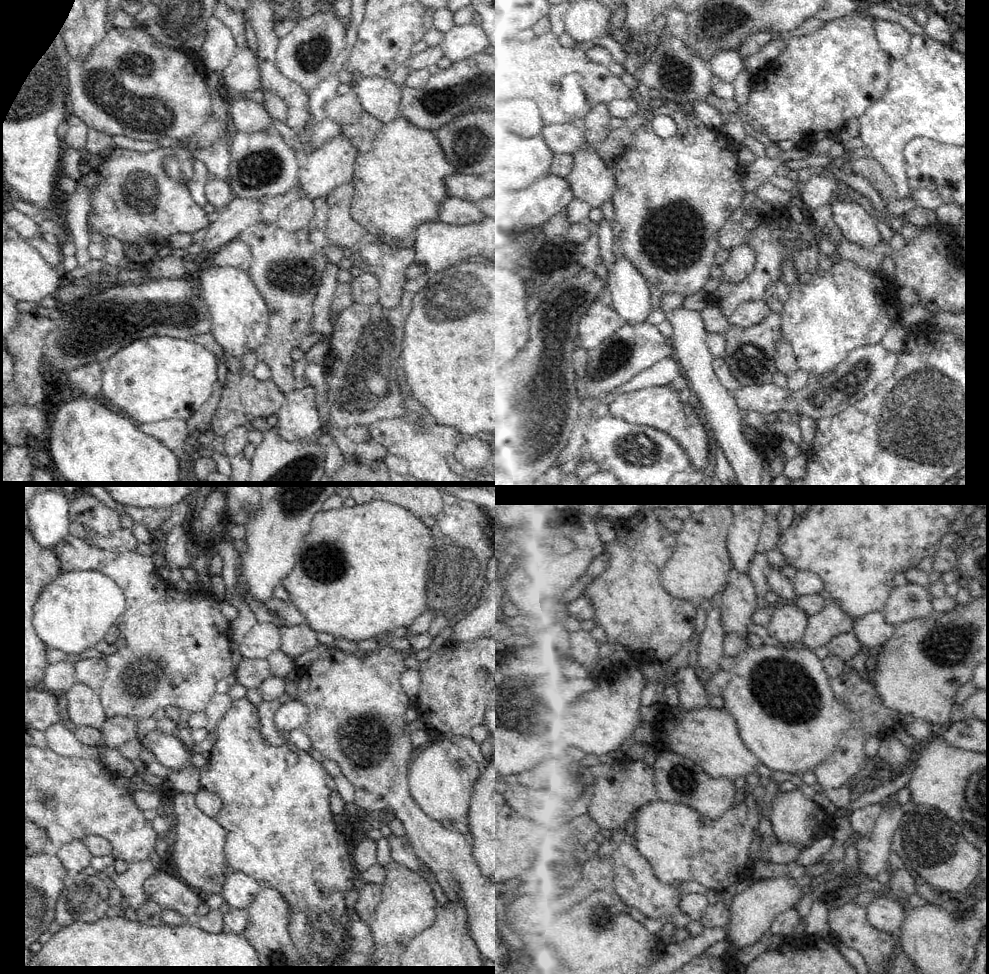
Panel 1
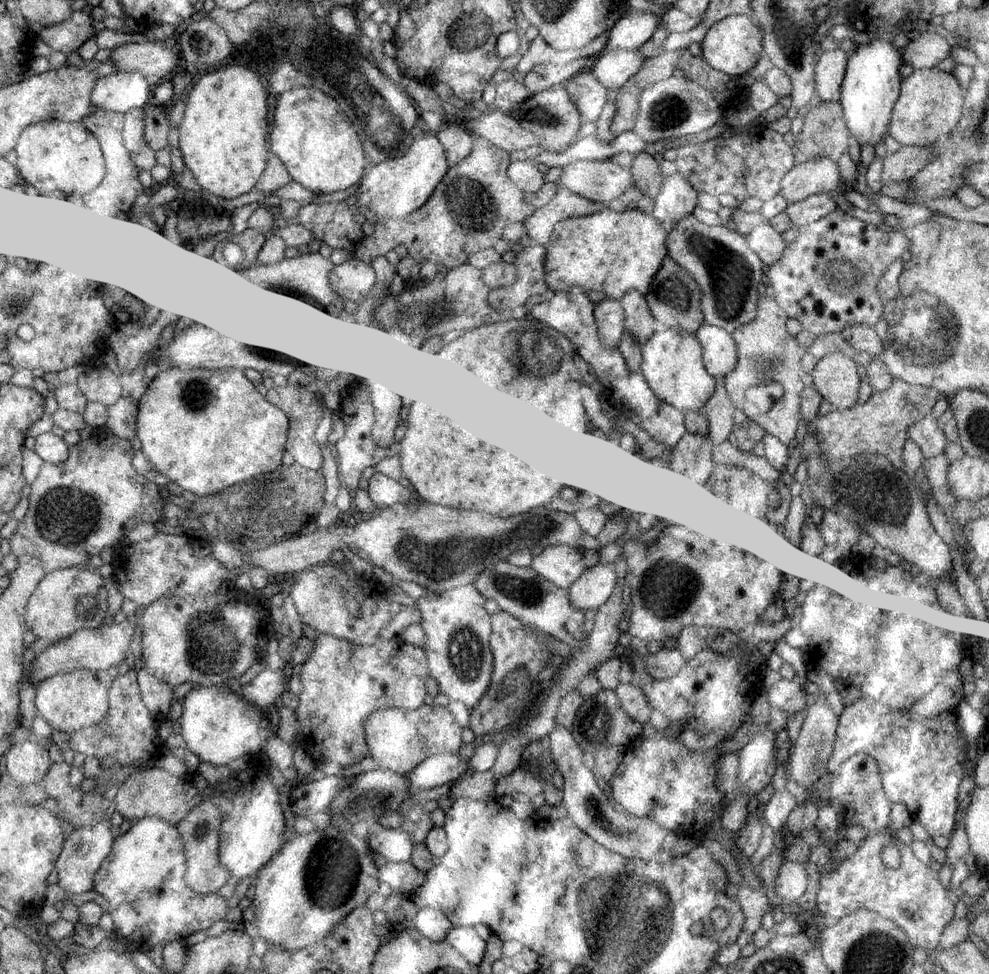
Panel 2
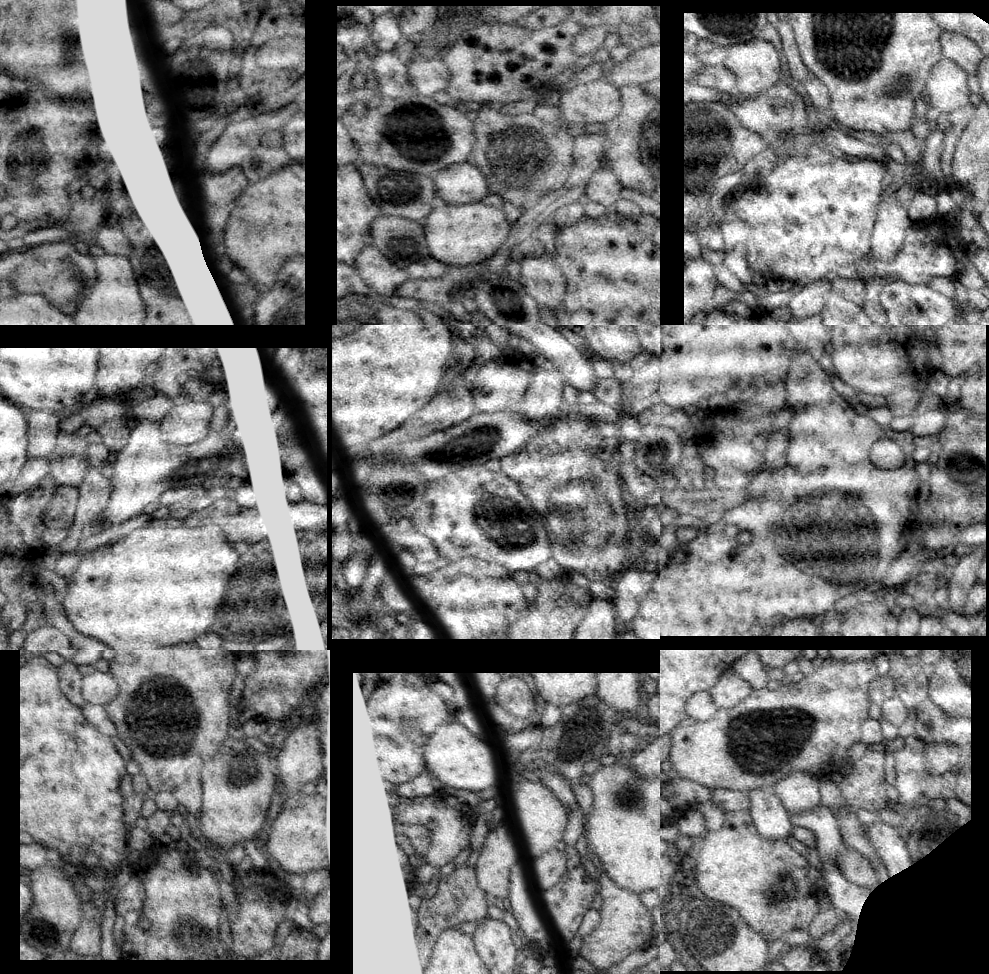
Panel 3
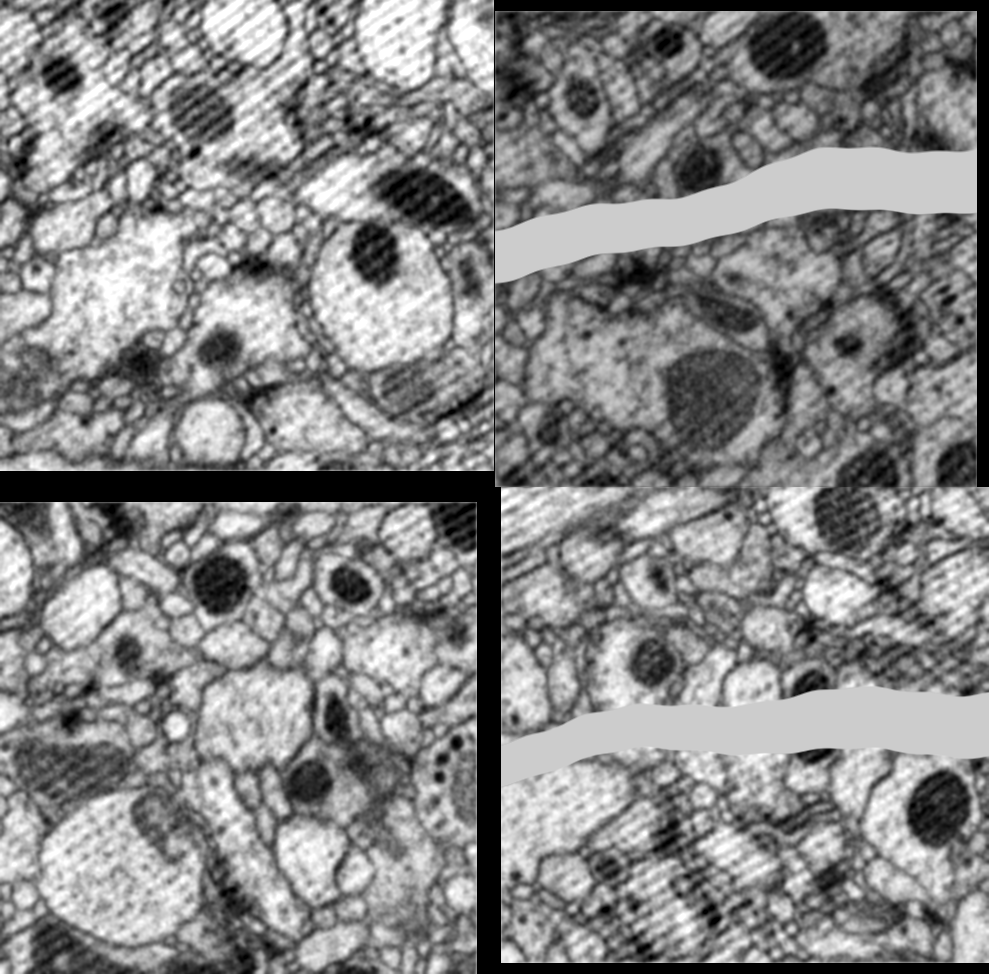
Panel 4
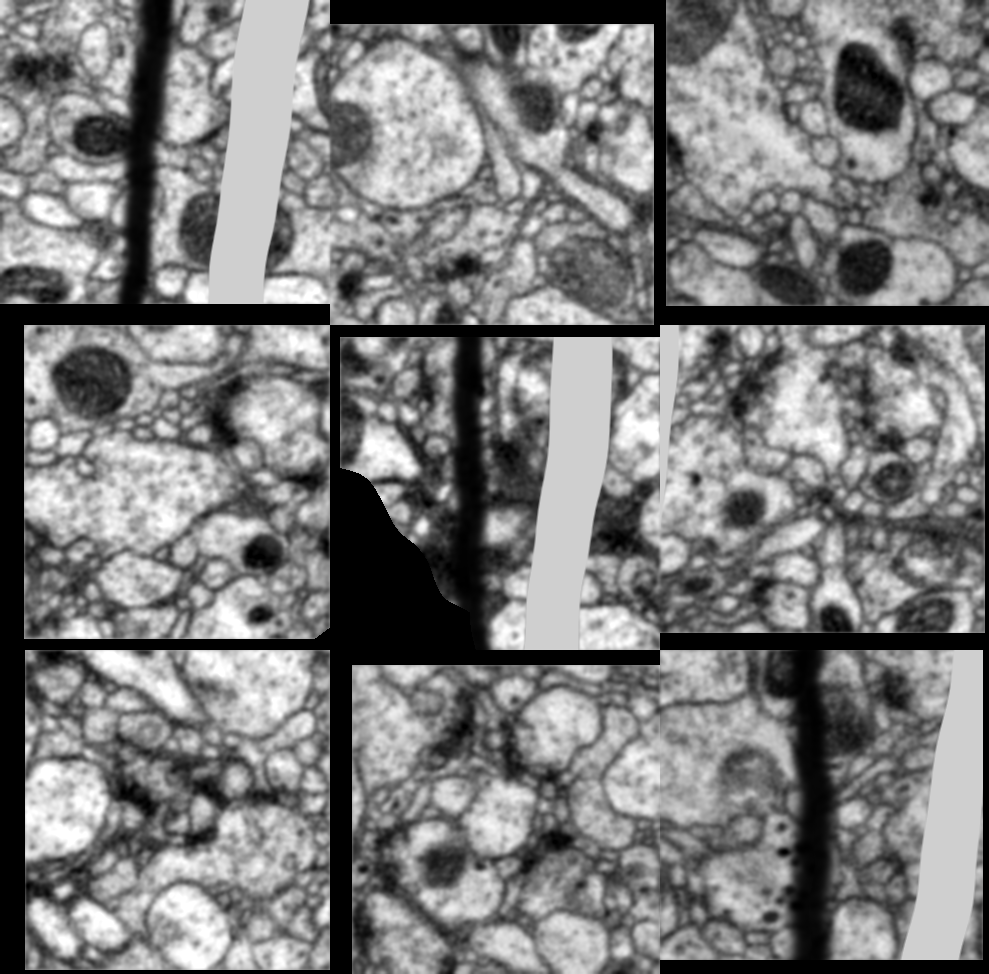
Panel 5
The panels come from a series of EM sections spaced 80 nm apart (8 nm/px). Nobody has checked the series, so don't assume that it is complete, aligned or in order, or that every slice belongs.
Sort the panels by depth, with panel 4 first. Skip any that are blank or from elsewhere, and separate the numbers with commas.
4, 1, 2, 5, 3

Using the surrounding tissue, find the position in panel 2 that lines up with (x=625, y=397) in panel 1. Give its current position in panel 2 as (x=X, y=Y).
(x=506, y=621)

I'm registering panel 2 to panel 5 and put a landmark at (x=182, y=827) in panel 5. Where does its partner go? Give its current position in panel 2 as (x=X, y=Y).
(x=143, y=214)

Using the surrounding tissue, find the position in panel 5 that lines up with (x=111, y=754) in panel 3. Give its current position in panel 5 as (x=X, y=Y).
(x=112, y=437)

